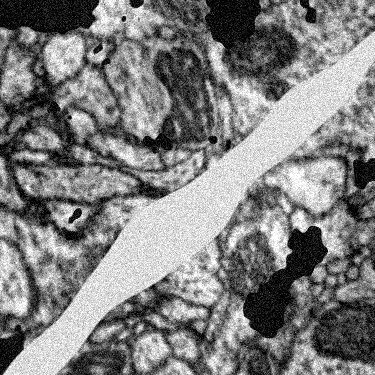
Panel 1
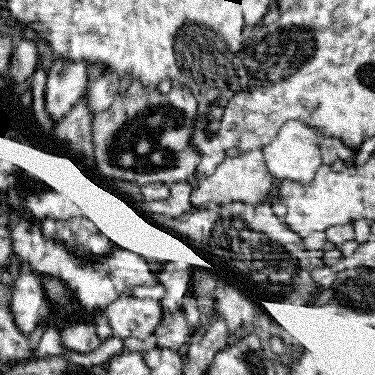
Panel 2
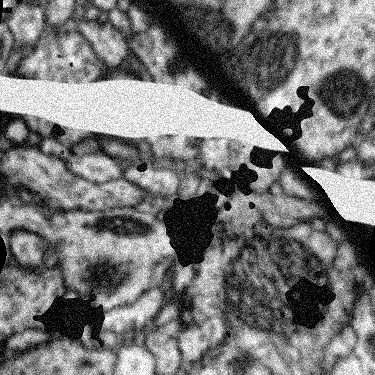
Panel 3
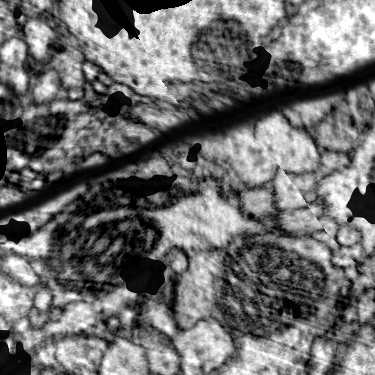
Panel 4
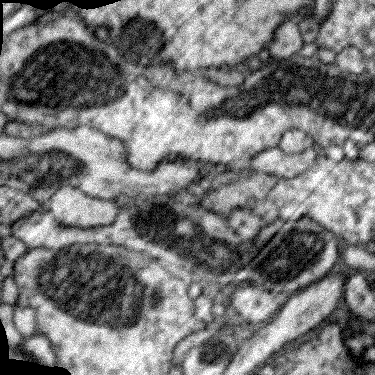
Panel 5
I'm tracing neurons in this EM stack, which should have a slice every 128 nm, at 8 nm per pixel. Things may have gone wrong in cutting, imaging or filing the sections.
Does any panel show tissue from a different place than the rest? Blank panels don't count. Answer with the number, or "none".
none

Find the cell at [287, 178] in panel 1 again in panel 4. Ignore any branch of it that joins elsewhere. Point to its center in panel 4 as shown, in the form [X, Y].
[278, 144]

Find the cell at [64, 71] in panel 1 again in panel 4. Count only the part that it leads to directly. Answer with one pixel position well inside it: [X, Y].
[92, 70]

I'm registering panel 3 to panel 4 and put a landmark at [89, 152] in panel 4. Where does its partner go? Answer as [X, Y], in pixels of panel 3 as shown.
[96, 148]

